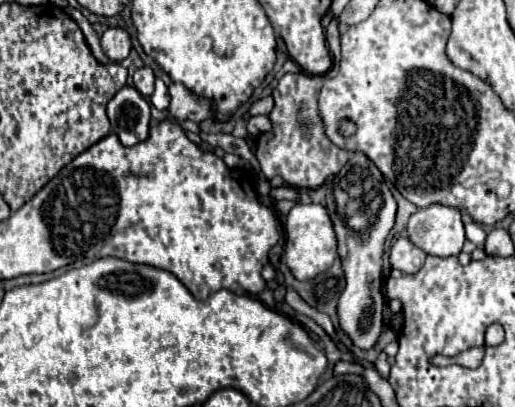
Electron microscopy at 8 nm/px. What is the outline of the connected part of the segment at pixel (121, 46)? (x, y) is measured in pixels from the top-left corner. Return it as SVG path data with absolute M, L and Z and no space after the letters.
M108 29L102 35L102 49L110 61L120 63L130 53L130 37L124 29Z

